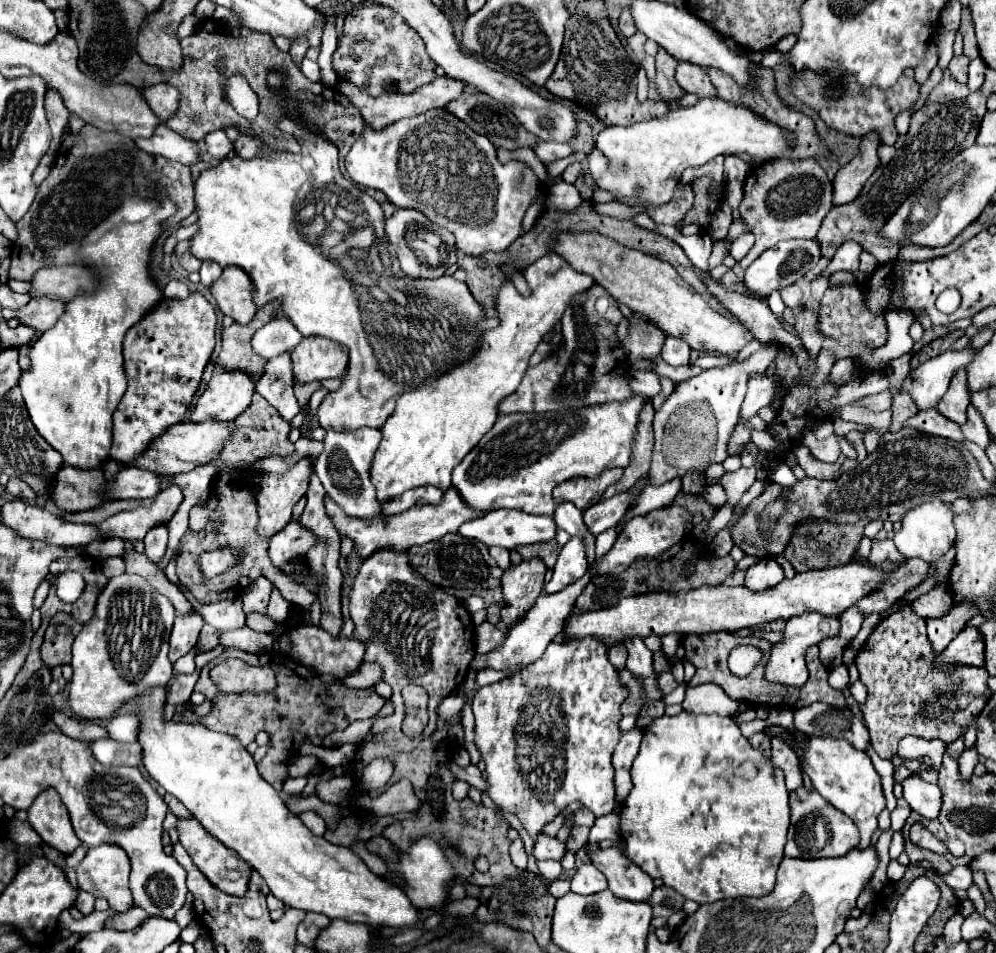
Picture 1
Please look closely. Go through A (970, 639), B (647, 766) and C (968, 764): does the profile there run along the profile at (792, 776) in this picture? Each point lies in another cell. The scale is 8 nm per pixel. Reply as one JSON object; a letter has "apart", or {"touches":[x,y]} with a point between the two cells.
{"A":"apart","B":{"touches":[781,771]},"C":"apart"}

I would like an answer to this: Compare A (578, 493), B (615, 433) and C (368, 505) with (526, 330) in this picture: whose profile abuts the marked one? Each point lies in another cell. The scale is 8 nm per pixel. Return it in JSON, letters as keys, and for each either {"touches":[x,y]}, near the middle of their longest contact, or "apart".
{"A":"apart","B":{"touches":[470,451]},"C":{"touches":[371,466]}}

